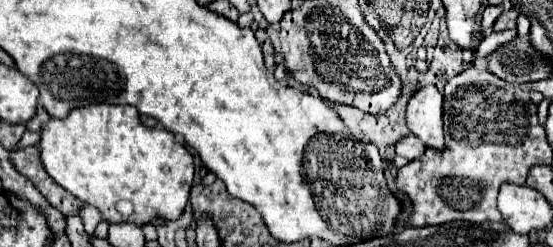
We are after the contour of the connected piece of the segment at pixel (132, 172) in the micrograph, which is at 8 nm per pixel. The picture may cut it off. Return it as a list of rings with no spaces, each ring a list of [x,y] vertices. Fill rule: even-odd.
[[[89,104],[75,108],[67,118],[51,118],[41,130],[41,158],[47,174],[65,190],[69,190],[81,202],[87,202],[103,214],[109,224],[133,222],[133,224],[155,224],[163,220],[177,220],[187,202],[193,182],[193,156],[189,150],[175,140],[175,136],[163,128],[147,128],[139,120],[139,112],[133,106],[113,104]],[[119,202],[131,204],[131,214],[117,210]]]

